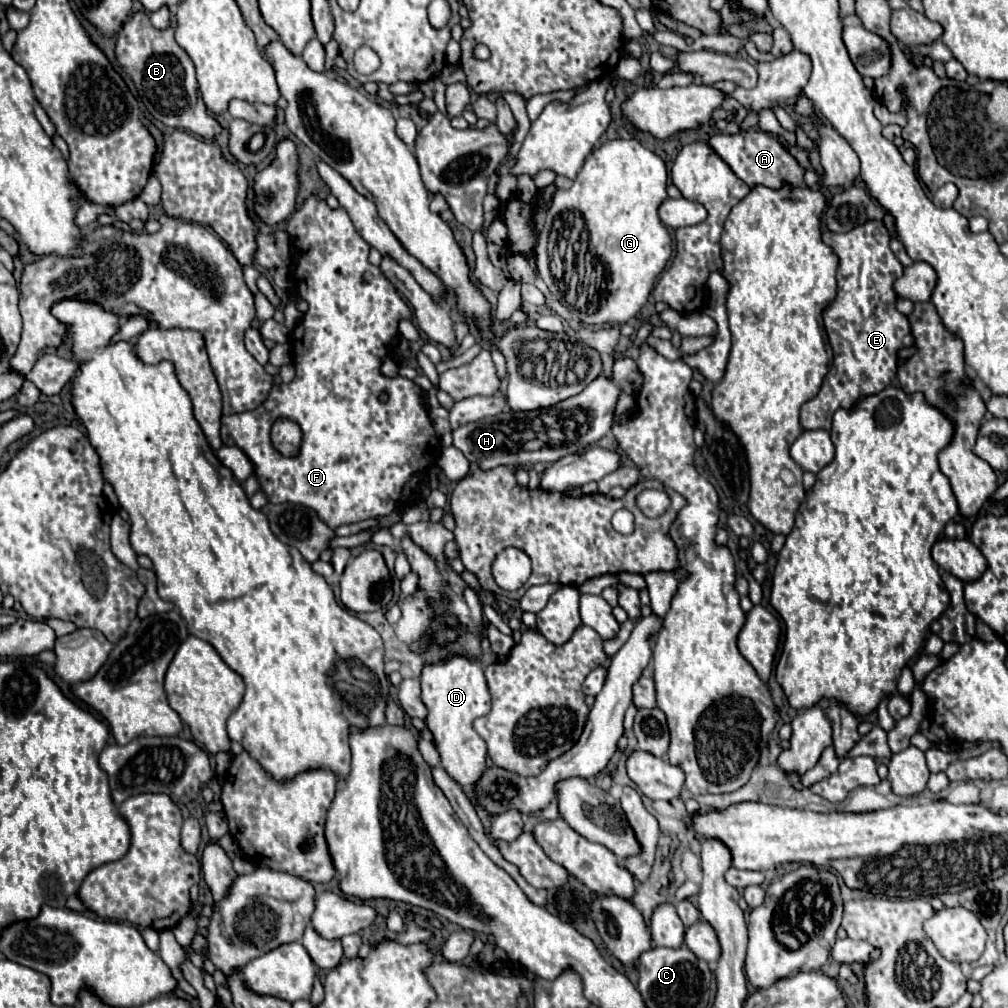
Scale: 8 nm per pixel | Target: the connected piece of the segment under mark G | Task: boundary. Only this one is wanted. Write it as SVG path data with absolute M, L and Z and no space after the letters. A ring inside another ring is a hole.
M634 138L632 140L608 140L600 148L592 150L592 154L586 158L582 170L578 172L574 184L568 190L556 192L554 204L548 210L546 224L540 232L536 248L534 248L536 268L538 268L540 278L554 292L554 296L570 312L578 314L578 318L584 324L594 324L594 326L596 324L624 324L630 318L634 318L638 314L638 310L646 304L660 272L664 270L668 258L672 256L672 238L670 238L666 226L662 224L662 220L658 218L658 206L666 198L666 182L668 182L668 170L666 170L664 160L658 154L644 148ZM586 228L590 230L590 250L594 250L594 254L588 250L588 246L582 246L584 238L580 238L580 236L586 236L586 244L588 244L588 230ZM548 234L558 236L558 240L554 242L558 252L554 252L554 248L550 248L550 258L548 258L548 248L546 248Z

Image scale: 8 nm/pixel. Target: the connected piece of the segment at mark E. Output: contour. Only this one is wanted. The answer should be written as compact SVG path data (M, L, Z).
M866 222L846 234L838 236L824 236L824 242L838 254L838 294L834 302L824 310L824 324L826 332L834 350L834 364L828 370L820 392L802 406L800 424L804 430L830 430L832 416L838 408L850 408L858 398L866 394L878 394L886 386L894 384L896 370L898 370L898 350L914 346L914 336L910 332L910 322L904 314L896 310L896 294L894 294L894 280L902 276L902 264L894 258L890 250L890 236L882 222Z

